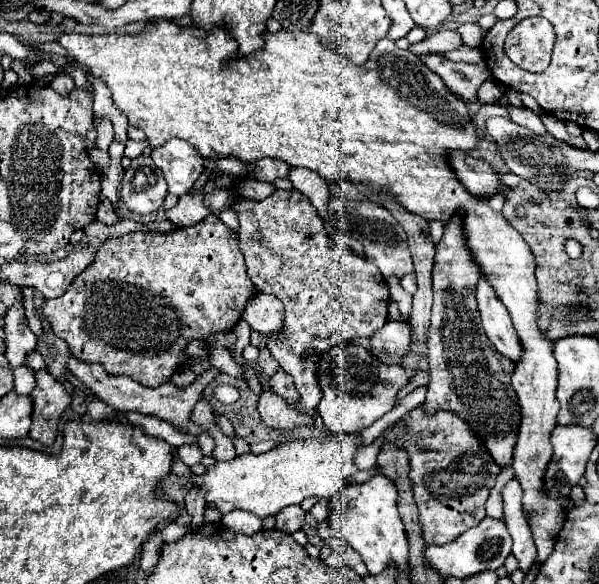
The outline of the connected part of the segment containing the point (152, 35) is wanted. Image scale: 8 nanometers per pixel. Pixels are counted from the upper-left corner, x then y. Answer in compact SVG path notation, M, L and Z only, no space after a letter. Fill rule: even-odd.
M155 20L153 24L147 24L145 26L145 32L139 34L139 36L127 36L127 34L111 34L111 36L83 36L83 34L71 34L71 36L63 36L63 48L67 50L67 54L77 60L79 64L85 64L87 66L87 72L97 76L97 78L103 78L107 82L107 86L111 88L113 92L113 102L119 110L123 110L129 118L129 124L131 126L137 126L141 128L145 134L147 134L147 140L153 148L165 144L167 140L171 138L183 138L183 140L189 140L189 144L193 144L193 148L197 148L201 152L203 158L209 158L209 160L217 160L217 158L239 158L241 162L255 162L259 158L277 158L277 160L283 160L285 164L289 166L301 166L301 168L309 168L313 172L317 172L321 178L325 178L327 182L333 182L333 180L351 180L351 182L361 182L361 184L371 184L379 190L387 188L389 194L395 198L397 204L401 204L407 212L413 212L413 214L419 214L421 218L425 218L427 222L431 220L439 220L443 224L447 224L455 214L461 214L461 222L463 222L463 234L465 234L465 244L469 246L471 250L471 256L473 256L473 262L479 266L481 274L487 278L487 282L493 286L493 290L497 292L499 300L505 304L505 308L509 310L511 318L513 318L513 324L515 324L515 330L517 334L521 336L521 342L523 342L523 358L521 362L515 366L515 372L513 372L513 388L517 392L517 398L519 398L519 404L521 404L521 424L519 424L519 436L517 436L517 444L515 444L515 450L513 450L513 468L515 468L515 478L519 480L521 488L523 488L523 510L527 514L527 522L531 526L531 532L533 532L533 538L535 538L535 546L537 546L537 558L535 558L535 564L541 564L547 560L547 556L553 552L553 546L555 546L555 540L557 540L557 534L561 532L563 528L563 522L565 522L565 510L561 506L561 502L557 500L551 500L545 496L545 468L553 456L553 446L549 442L549 436L553 432L553 428L557 426L557 412L559 412L559 404L557 404L557 398L555 398L555 388L557 388L557 360L553 360L553 350L551 350L551 342L547 342L535 322L537 318L537 282L535 282L535 256L533 252L529 250L527 242L521 238L521 234L503 218L501 212L495 212L489 208L487 200L481 200L481 198L475 198L473 194L467 192L467 188L457 180L457 176L453 176L453 170L449 166L449 152L451 150L475 150L477 148L477 128L473 124L473 118L469 114L469 108L465 104L463 98L455 96L453 92L449 92L449 88L445 88L443 80L431 72L419 56L415 56L413 52L409 50L399 50L395 48L395 42L393 40L387 40L387 62L383 60L383 78L381 78L381 68L375 66L375 70L369 70L367 66L355 66L355 64L349 64L349 60L337 56L337 52L329 52L323 44L319 44L317 36L313 36L311 32L287 32L287 30L281 30L277 34L271 34L267 32L265 34L265 46L261 52L257 54L251 54L247 58L235 58L235 46L237 42L221 28L215 28L211 32L205 32L201 28L181 28L181 26L175 26L171 24L169 20Z

